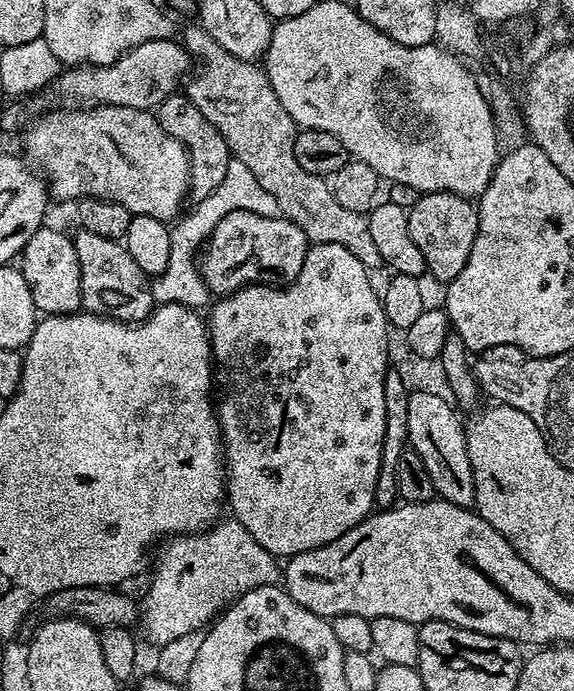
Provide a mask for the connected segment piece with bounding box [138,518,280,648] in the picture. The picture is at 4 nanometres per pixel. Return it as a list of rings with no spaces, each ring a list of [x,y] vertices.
[[[234,518],[217,521],[212,527],[197,533],[183,533],[169,537],[157,551],[154,560],[154,582],[150,588],[153,594],[141,599],[138,614],[138,634],[153,647],[159,648],[184,634],[197,632],[209,625],[225,608],[241,594],[260,585],[276,584],[280,578],[280,564],[277,557],[270,555],[241,523]]]

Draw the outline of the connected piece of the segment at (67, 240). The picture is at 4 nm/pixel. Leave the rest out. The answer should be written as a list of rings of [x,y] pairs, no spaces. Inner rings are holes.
[[[45,226],[39,228],[26,242],[22,253],[22,271],[26,286],[30,286],[30,298],[34,298],[37,313],[44,316],[68,316],[81,311],[80,303],[80,267],[76,242],[71,235],[59,232],[56,228]]]

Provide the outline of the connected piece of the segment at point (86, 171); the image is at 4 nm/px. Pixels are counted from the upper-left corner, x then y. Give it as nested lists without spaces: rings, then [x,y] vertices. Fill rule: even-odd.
[[[109,104],[64,107],[68,108],[38,117],[24,132],[23,155],[29,165],[42,173],[48,191],[55,199],[57,196],[60,200],[71,202],[89,198],[109,200],[118,206],[126,206],[133,216],[149,216],[165,222],[175,221],[181,215],[180,207],[186,204],[190,182],[188,151],[182,142],[178,142],[178,138],[162,130],[151,111]]]

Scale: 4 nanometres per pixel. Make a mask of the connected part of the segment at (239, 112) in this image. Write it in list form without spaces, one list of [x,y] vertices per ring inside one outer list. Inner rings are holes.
[[[199,26],[188,28],[182,37],[182,43],[188,49],[189,56],[197,61],[204,60],[187,77],[186,95],[216,129],[226,138],[229,153],[242,162],[242,166],[250,166],[254,178],[258,178],[266,191],[278,202],[281,213],[287,220],[293,220],[308,235],[312,244],[337,244],[346,246],[358,262],[362,262],[369,270],[381,267],[380,255],[372,235],[365,213],[346,210],[346,206],[334,198],[332,185],[323,176],[315,176],[302,166],[298,166],[298,158],[294,158],[294,142],[296,141],[296,123],[286,114],[282,102],[278,102],[278,94],[268,81],[268,73],[259,63],[234,58],[206,30]]]

